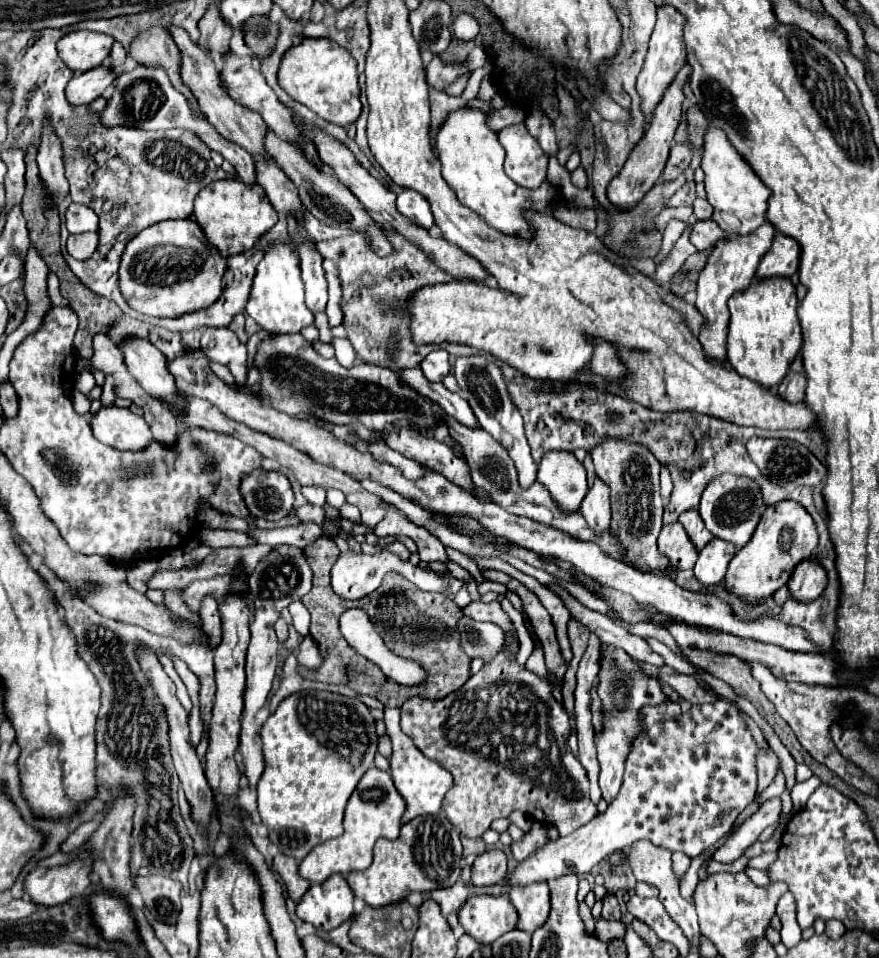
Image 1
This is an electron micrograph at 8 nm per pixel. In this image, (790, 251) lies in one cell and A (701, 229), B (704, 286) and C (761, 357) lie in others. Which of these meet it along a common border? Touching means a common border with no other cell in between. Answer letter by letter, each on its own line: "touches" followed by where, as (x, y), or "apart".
A: apart
B: touches (763, 256)
C: touches (772, 276)

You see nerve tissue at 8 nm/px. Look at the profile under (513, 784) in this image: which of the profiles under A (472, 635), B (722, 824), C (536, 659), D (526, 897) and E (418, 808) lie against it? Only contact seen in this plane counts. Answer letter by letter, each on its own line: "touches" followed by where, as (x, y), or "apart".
A: touches (490, 662)
B: touches (575, 830)
C: touches (536, 674)
D: apart
E: touches (426, 756)

